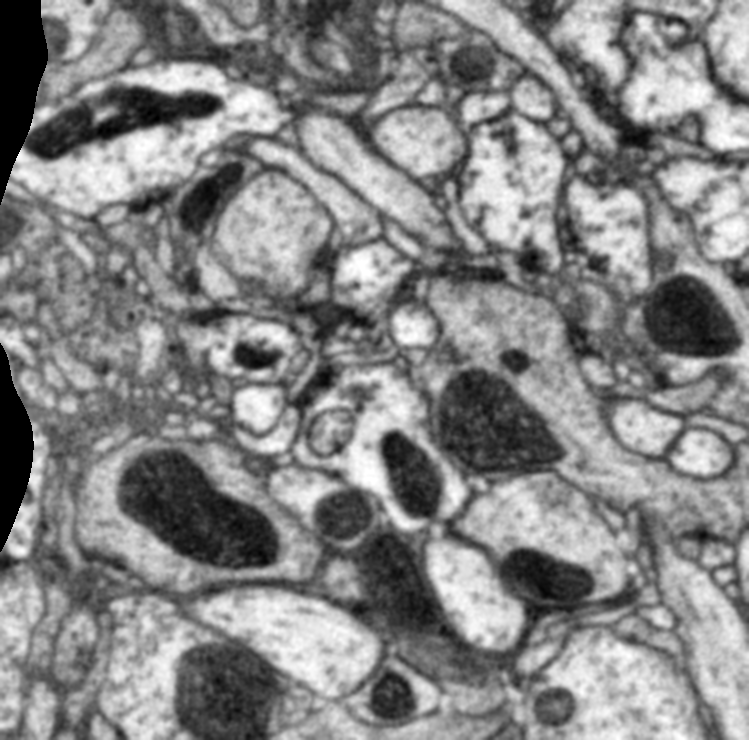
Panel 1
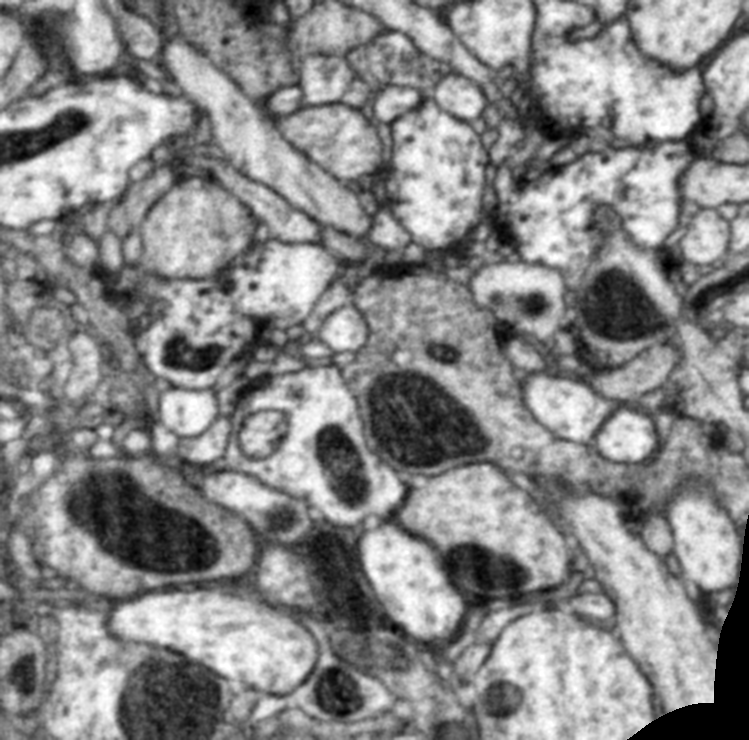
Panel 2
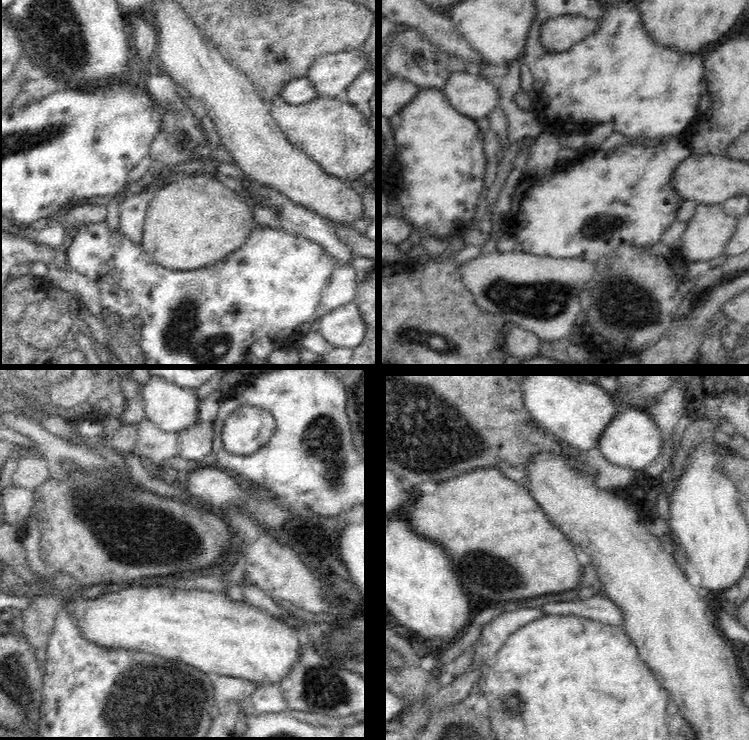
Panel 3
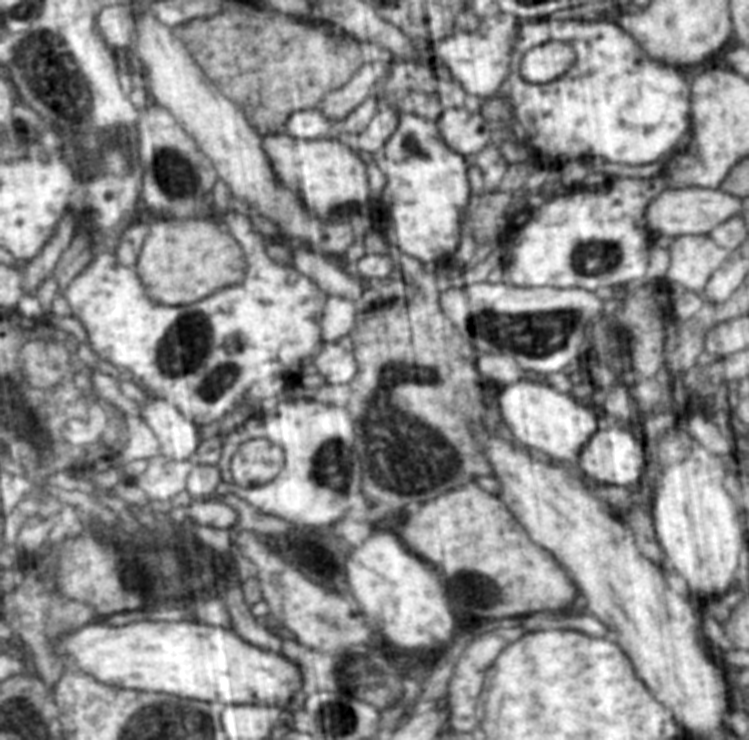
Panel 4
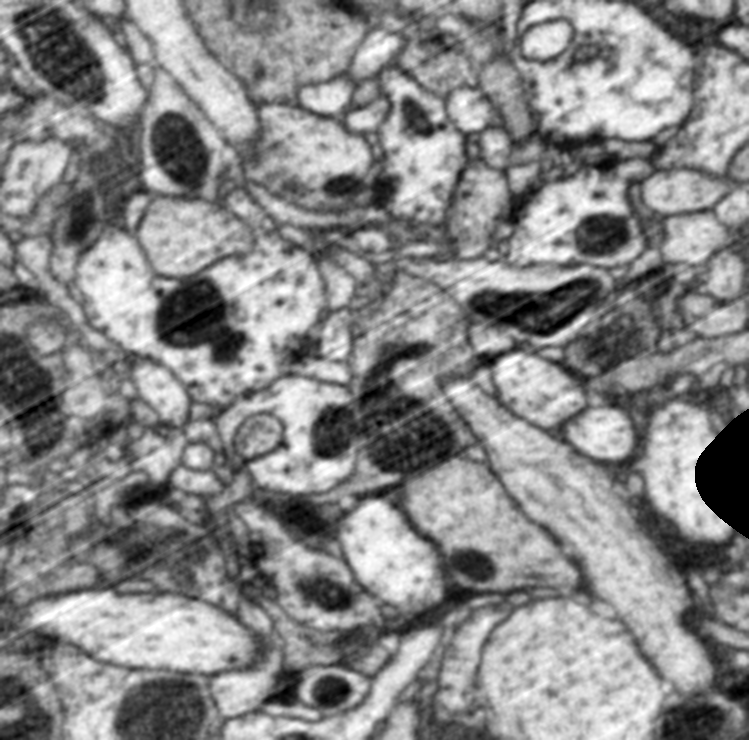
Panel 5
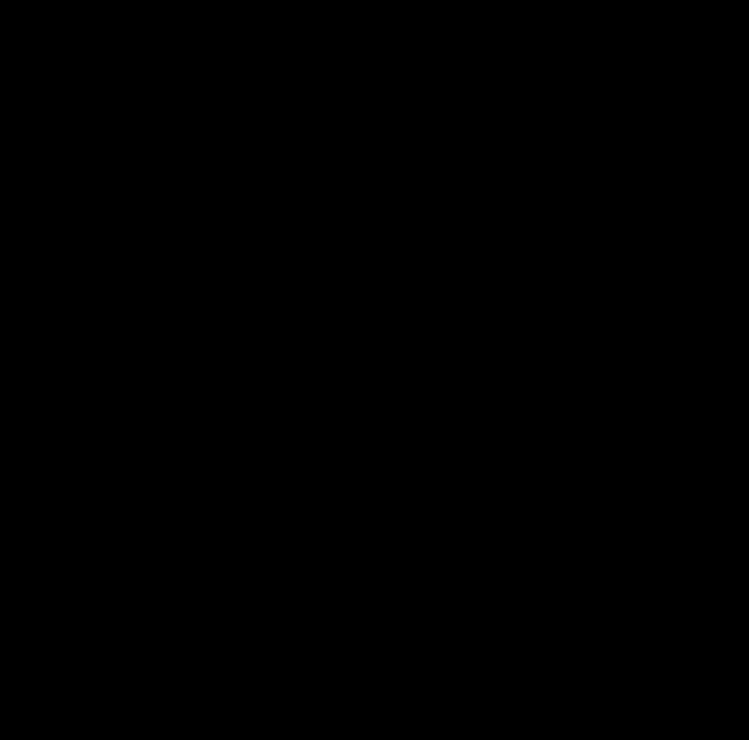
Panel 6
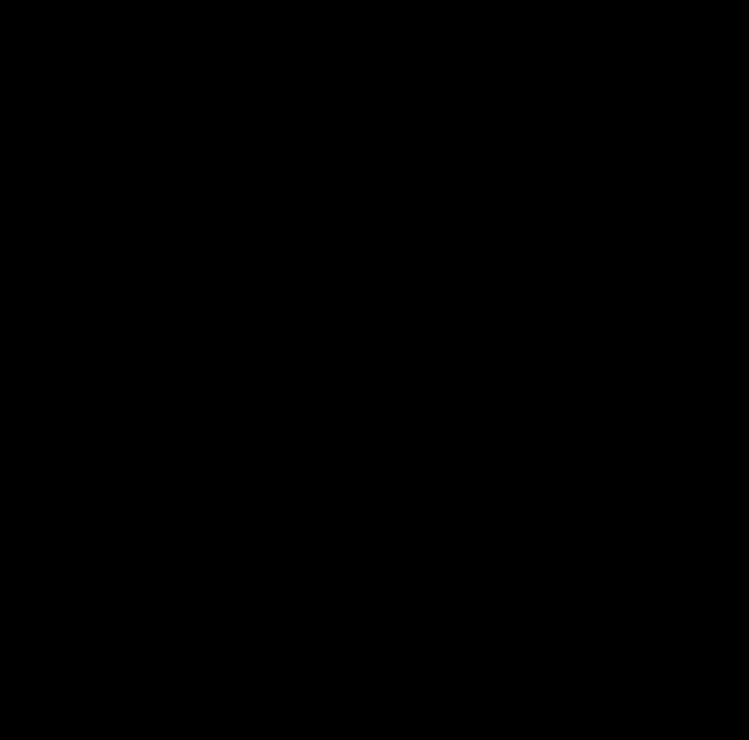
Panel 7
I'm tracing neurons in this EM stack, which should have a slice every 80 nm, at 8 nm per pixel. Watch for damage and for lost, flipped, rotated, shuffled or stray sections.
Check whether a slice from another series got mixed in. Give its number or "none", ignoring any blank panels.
none

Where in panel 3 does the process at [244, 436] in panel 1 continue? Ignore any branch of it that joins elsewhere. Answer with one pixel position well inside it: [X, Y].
[194, 443]

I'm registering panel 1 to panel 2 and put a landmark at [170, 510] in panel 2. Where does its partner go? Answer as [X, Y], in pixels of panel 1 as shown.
[230, 504]

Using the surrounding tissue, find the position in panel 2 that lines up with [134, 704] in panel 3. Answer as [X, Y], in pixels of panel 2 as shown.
[145, 708]

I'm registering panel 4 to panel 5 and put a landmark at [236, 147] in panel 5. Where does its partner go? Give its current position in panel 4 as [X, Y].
[232, 175]

